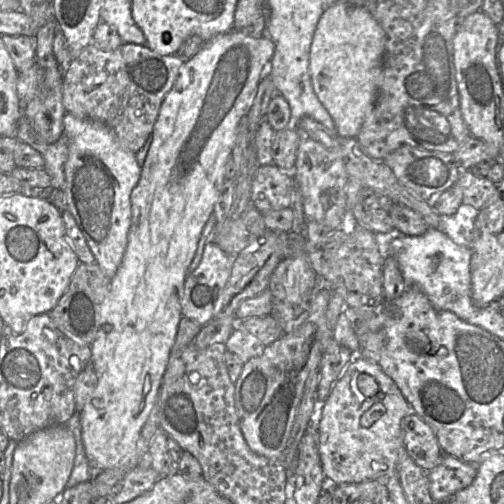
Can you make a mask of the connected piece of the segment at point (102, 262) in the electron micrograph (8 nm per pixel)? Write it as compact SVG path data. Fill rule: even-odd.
M70 113L64 115L63 124L69 147L64 164L65 206L82 231L96 263L112 279L126 250L132 218L130 196L140 179L141 167L136 154L125 149L103 124Z

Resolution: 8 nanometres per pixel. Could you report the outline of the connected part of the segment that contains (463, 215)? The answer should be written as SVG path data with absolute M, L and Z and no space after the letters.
M462 203L454 215L440 215L440 230L456 244L470 247L477 212L472 206Z

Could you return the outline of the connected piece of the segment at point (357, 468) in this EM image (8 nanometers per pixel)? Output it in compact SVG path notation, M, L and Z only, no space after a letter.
M356 355L320 406L318 450L326 481L333 487L397 472L399 450L404 447L403 420L411 411L398 386L381 367Z

